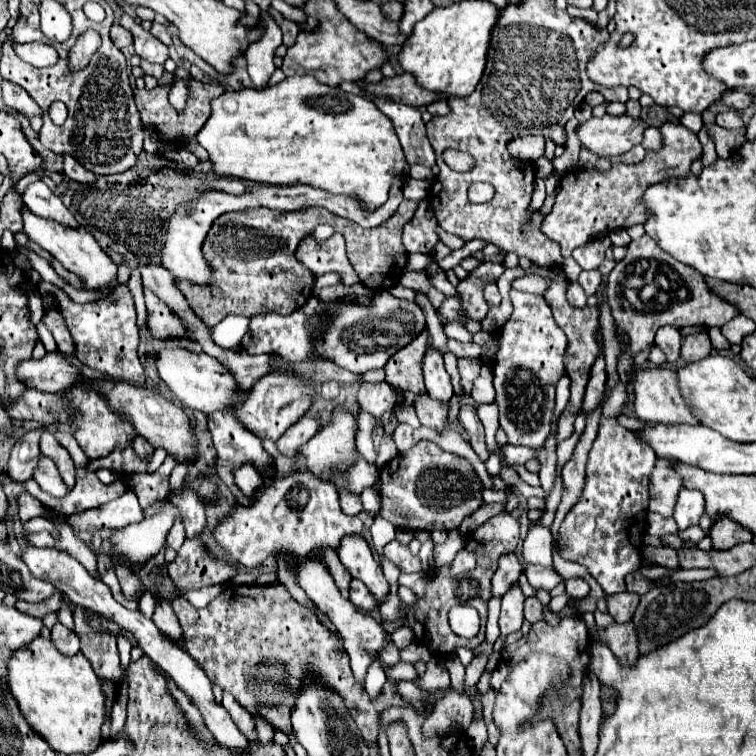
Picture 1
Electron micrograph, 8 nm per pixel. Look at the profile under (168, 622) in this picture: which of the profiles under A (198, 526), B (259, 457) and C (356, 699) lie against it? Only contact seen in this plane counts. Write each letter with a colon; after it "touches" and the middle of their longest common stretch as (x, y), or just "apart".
A: apart
B: apart
C: touches (178, 623)

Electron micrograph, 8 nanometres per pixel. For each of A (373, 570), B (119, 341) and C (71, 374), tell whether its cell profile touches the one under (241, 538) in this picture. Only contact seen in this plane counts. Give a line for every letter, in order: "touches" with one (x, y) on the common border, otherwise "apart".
A: touches (346, 536)
B: apart
C: apart

